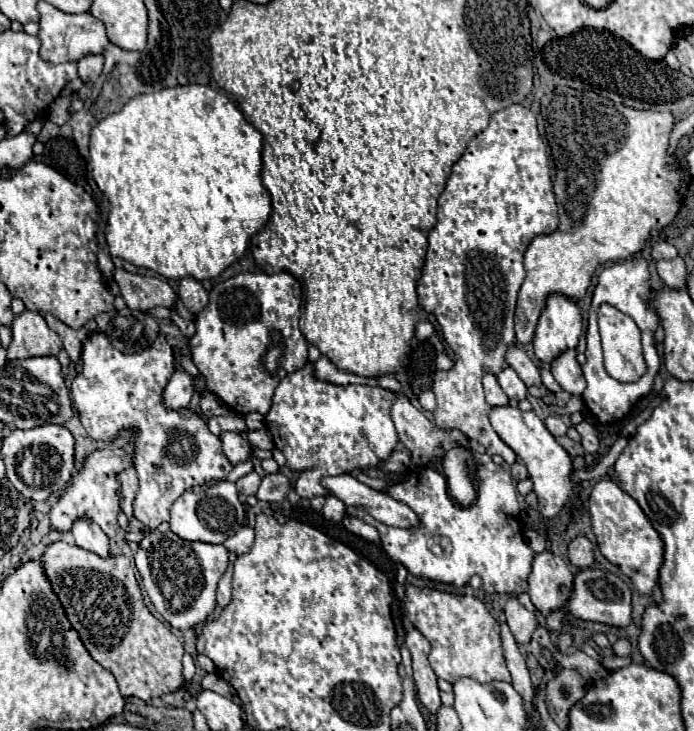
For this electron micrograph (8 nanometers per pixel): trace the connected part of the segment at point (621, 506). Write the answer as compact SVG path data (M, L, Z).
M599 481L589 495L589 513L597 545L611 563L615 563L623 575L631 579L631 585L641 595L653 595L657 587L657 567L661 567L663 547L661 537L653 531L653 525L637 505L617 483Z

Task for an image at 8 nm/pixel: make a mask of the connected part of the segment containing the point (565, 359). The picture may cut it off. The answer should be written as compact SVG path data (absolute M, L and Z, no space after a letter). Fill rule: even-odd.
M575 349L565 351L563 355L559 355L553 363L551 363L551 373L555 377L555 381L569 391L571 395L583 395L585 391L585 377L581 373L581 365L577 363L577 353Z

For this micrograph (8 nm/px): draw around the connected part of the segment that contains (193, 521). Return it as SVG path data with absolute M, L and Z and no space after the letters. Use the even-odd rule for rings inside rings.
M217 481L217 485L209 487L207 491L201 491L201 489L185 491L171 507L169 525L171 525L171 531L185 541L225 543L225 539L235 535L245 525L245 507L239 501L235 483Z

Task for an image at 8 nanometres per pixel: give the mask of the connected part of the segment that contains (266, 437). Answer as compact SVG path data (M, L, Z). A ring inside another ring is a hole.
M263 427L263 429L257 429L257 431L247 431L245 433L247 441L257 447L257 449L273 449L273 439L271 439L271 433Z

